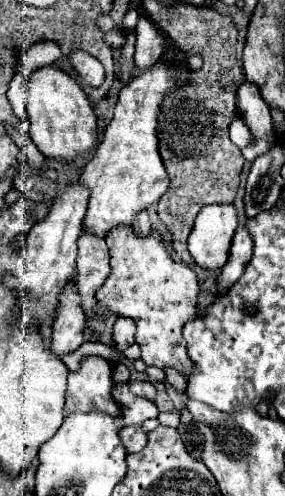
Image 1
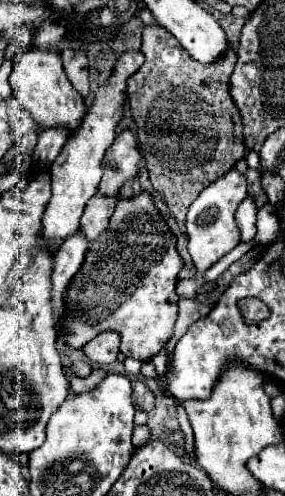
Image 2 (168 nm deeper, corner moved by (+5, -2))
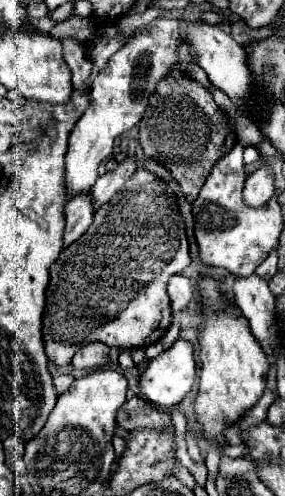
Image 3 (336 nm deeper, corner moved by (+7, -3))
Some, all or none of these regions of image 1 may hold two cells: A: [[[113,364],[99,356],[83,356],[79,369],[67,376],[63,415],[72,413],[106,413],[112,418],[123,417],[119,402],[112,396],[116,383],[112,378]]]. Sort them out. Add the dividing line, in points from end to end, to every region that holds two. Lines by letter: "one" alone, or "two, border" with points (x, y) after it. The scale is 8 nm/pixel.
A: one

